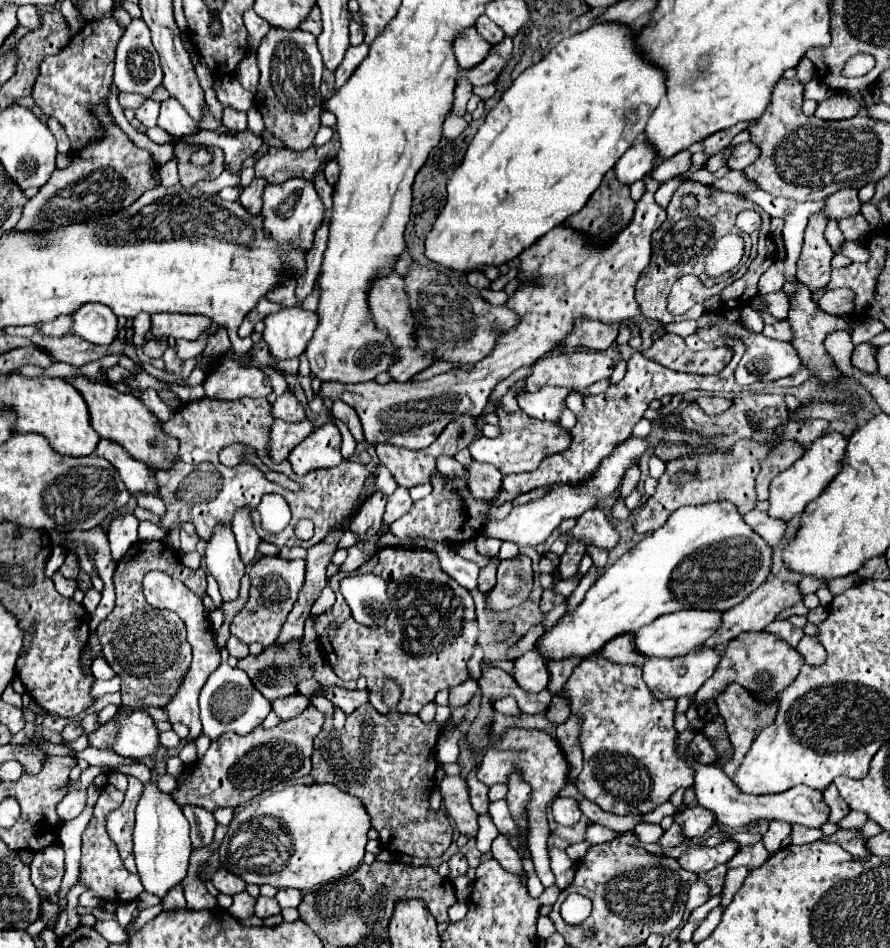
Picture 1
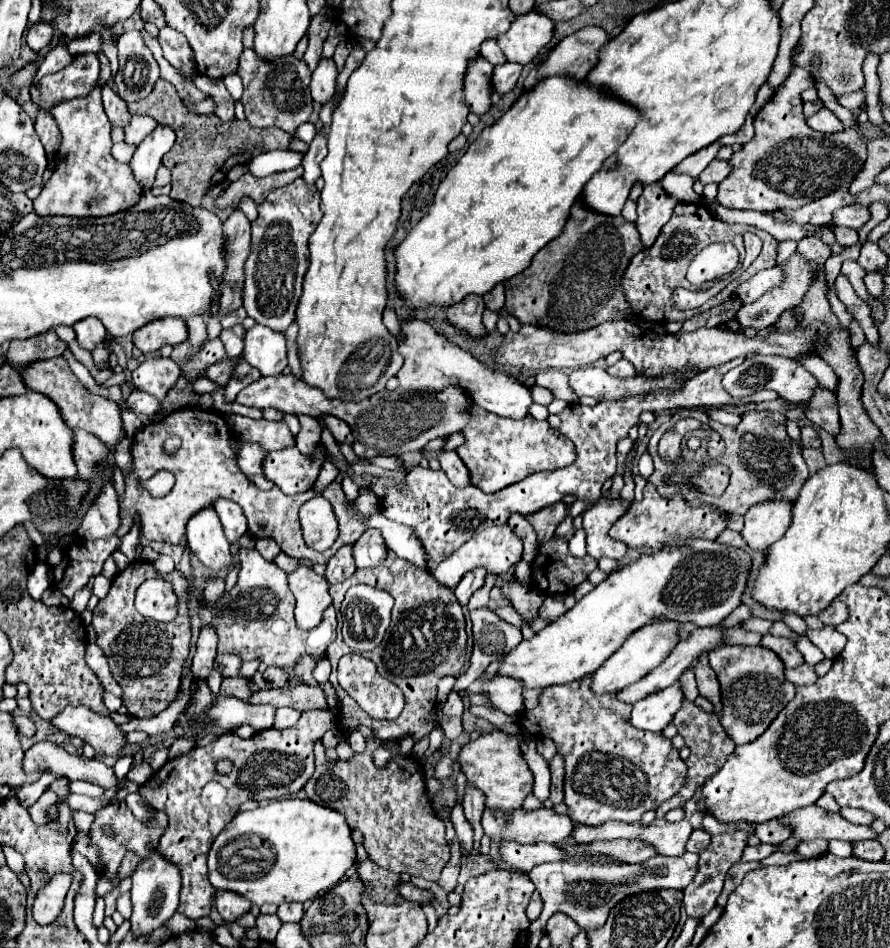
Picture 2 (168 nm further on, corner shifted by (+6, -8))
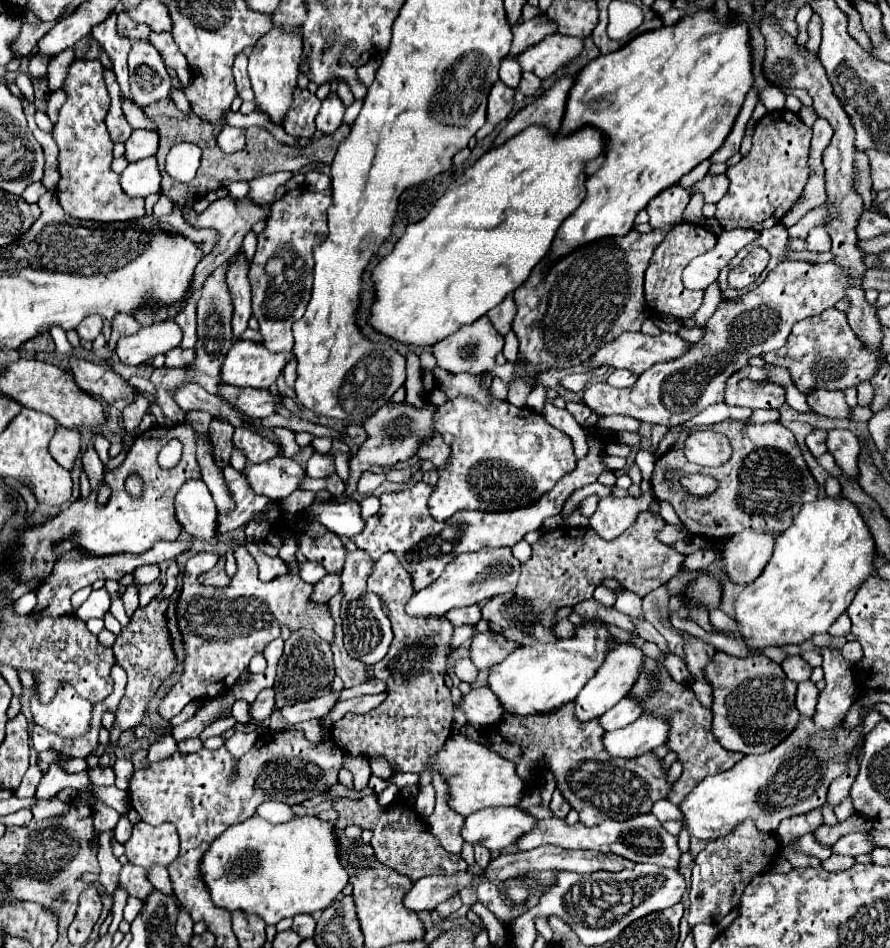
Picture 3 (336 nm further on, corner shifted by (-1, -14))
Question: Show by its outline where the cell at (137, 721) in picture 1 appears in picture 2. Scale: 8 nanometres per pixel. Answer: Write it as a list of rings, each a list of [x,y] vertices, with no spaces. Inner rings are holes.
[[[68,706],[64,712],[60,712],[60,716],[52,720],[52,724],[68,736],[80,736],[82,740],[92,744],[96,754],[104,754],[106,758],[114,754],[120,756],[128,742],[126,734],[116,722],[112,722],[112,718],[98,716],[84,706]]]

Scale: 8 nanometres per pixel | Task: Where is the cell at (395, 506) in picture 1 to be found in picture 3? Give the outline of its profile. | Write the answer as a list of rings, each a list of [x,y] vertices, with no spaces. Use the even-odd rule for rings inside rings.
[[[355,550],[355,552],[347,554],[347,562],[341,572],[343,598],[357,598],[357,596],[361,596],[361,592],[367,592],[365,582],[371,576],[373,564],[375,562],[363,550]]]

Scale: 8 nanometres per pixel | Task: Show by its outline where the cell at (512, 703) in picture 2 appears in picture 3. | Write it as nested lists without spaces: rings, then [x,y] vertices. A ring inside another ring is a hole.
[[[487,686],[473,688],[469,694],[463,694],[459,708],[465,714],[467,724],[479,730],[497,726],[499,720],[503,718],[503,708],[499,706],[499,700]]]

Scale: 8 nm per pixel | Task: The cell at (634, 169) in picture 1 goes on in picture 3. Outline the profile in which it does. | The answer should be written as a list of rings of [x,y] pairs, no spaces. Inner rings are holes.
[[[701,10],[693,18],[683,18],[677,26],[645,32],[617,52],[589,62],[577,74],[575,86],[571,86],[559,136],[569,136],[583,126],[597,128],[605,138],[606,159],[600,170],[587,177],[587,196],[557,230],[547,260],[565,258],[571,250],[585,246],[585,242],[627,234],[633,228],[637,212],[651,198],[677,184],[681,176],[689,174],[725,142],[749,88],[753,88],[753,74],[747,26],[719,22],[713,10]]]

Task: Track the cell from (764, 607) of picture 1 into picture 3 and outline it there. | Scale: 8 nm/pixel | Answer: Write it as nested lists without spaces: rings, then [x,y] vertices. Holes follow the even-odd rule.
[[[623,698],[607,714],[603,714],[599,718],[599,724],[603,726],[605,732],[611,732],[611,730],[617,730],[617,728],[623,728],[623,726],[635,722],[641,716],[641,712],[643,710],[641,710],[641,706],[635,700]]]

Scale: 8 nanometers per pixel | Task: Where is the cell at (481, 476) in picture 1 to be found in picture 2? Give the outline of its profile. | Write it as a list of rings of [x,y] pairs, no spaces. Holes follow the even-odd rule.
[[[444,452],[440,456],[440,464],[442,464],[442,470],[448,474],[448,480],[456,488],[472,486],[472,478],[468,476],[468,468],[466,468],[466,464],[460,460],[460,456],[456,452]]]

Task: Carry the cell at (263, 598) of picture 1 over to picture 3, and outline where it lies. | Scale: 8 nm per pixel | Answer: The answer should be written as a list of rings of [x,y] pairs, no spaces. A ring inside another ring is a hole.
[[[237,546],[239,550],[233,552],[237,560],[237,572],[231,580],[229,586],[225,588],[213,588],[213,586],[201,586],[197,582],[197,554],[187,560],[185,570],[181,574],[181,594],[177,598],[177,624],[181,632],[181,640],[185,646],[185,662],[183,662],[183,674],[179,676],[179,682],[171,686],[171,690],[163,696],[159,702],[159,716],[165,720],[171,720],[177,716],[189,702],[193,700],[211,700],[217,696],[223,696],[231,690],[231,686],[237,682],[237,678],[243,674],[243,668],[247,668],[249,660],[253,654],[263,652],[263,648],[279,636],[281,626],[289,626],[291,630],[299,628],[311,628],[323,638],[325,642],[333,640],[333,618],[329,616],[327,604],[311,604],[309,594],[311,594],[311,584],[303,582],[299,576],[285,574],[281,578],[275,578],[271,582],[261,582],[257,576],[257,564],[251,558],[251,554],[245,550],[245,546]]]

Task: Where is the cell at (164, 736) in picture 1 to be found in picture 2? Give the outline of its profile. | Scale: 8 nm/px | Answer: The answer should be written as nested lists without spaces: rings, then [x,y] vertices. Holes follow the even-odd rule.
[[[189,669],[182,678],[182,692],[180,692],[180,698],[176,702],[172,702],[166,710],[162,710],[160,714],[156,714],[154,718],[144,718],[144,720],[132,720],[130,724],[122,726],[124,733],[132,732],[132,730],[142,730],[150,736],[160,736],[160,734],[166,734],[174,728],[178,716],[184,712],[184,706],[190,702],[190,686],[192,686],[192,672]]]

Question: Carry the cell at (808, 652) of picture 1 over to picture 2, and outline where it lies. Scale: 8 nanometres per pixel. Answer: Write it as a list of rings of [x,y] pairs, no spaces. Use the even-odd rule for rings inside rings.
[[[804,662],[798,668],[786,668],[786,678],[794,686],[808,686],[808,684],[814,684],[818,680],[818,674],[816,674],[814,666],[810,666],[810,664]]]

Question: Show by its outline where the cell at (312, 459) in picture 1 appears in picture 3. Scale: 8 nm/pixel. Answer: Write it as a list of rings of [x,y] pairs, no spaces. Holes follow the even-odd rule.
[[[275,456],[271,460],[267,460],[267,462],[247,466],[245,468],[245,476],[247,476],[247,482],[249,482],[249,486],[251,486],[251,490],[255,494],[267,496],[269,500],[283,500],[283,498],[287,498],[291,492],[295,492],[299,488],[299,482],[305,476],[305,470],[291,458]]]

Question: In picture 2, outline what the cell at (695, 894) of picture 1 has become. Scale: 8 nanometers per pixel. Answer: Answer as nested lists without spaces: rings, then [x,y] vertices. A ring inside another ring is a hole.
[[[736,832],[736,834],[720,834],[720,836],[712,836],[712,844],[708,850],[704,850],[700,854],[700,862],[698,862],[698,874],[696,878],[692,880],[692,884],[688,884],[684,888],[684,908],[686,908],[686,914],[692,916],[692,918],[698,918],[702,920],[716,904],[716,898],[722,890],[722,884],[724,884],[724,878],[726,878],[726,872],[730,870],[730,866],[734,862],[740,860],[740,854],[746,846],[746,834],[744,832]]]

